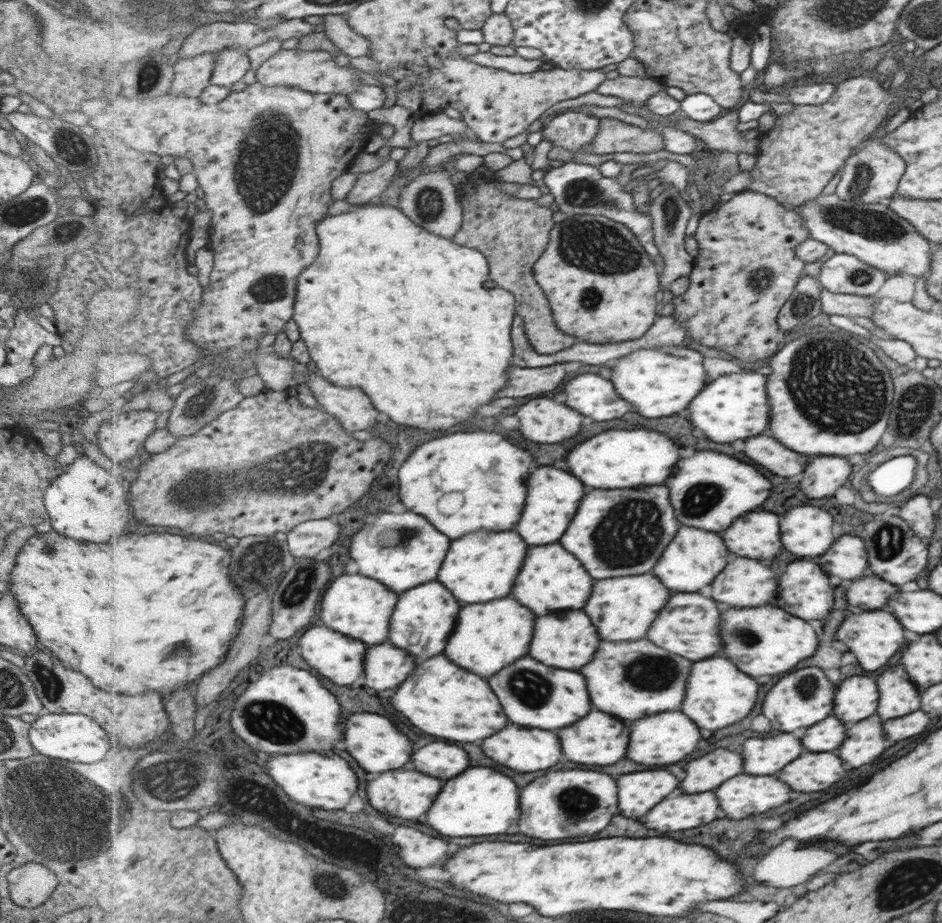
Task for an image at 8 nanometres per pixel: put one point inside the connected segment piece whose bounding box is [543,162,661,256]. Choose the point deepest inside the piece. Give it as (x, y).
(577, 188)

